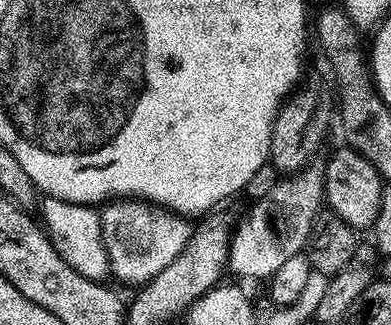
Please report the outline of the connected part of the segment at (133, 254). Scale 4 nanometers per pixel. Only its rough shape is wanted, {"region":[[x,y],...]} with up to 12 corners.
{"region":[[137,199],[100,216],[111,274],[133,287],[184,251],[189,220]]}

